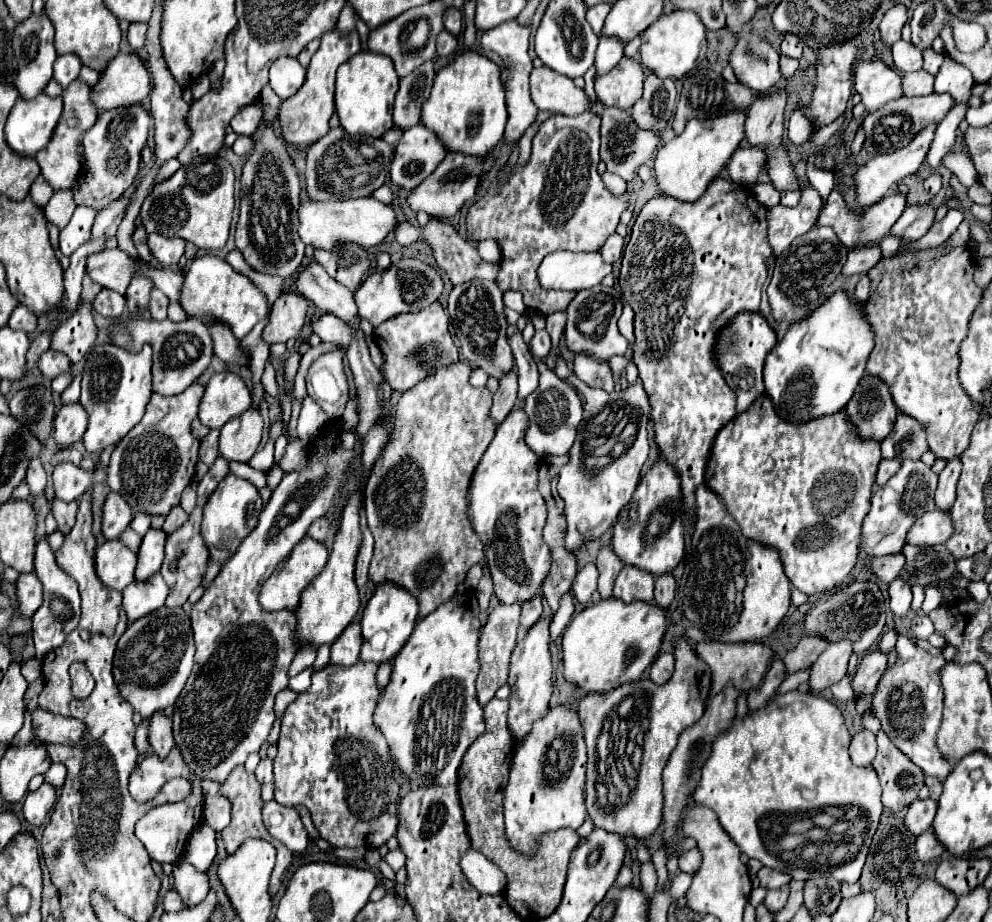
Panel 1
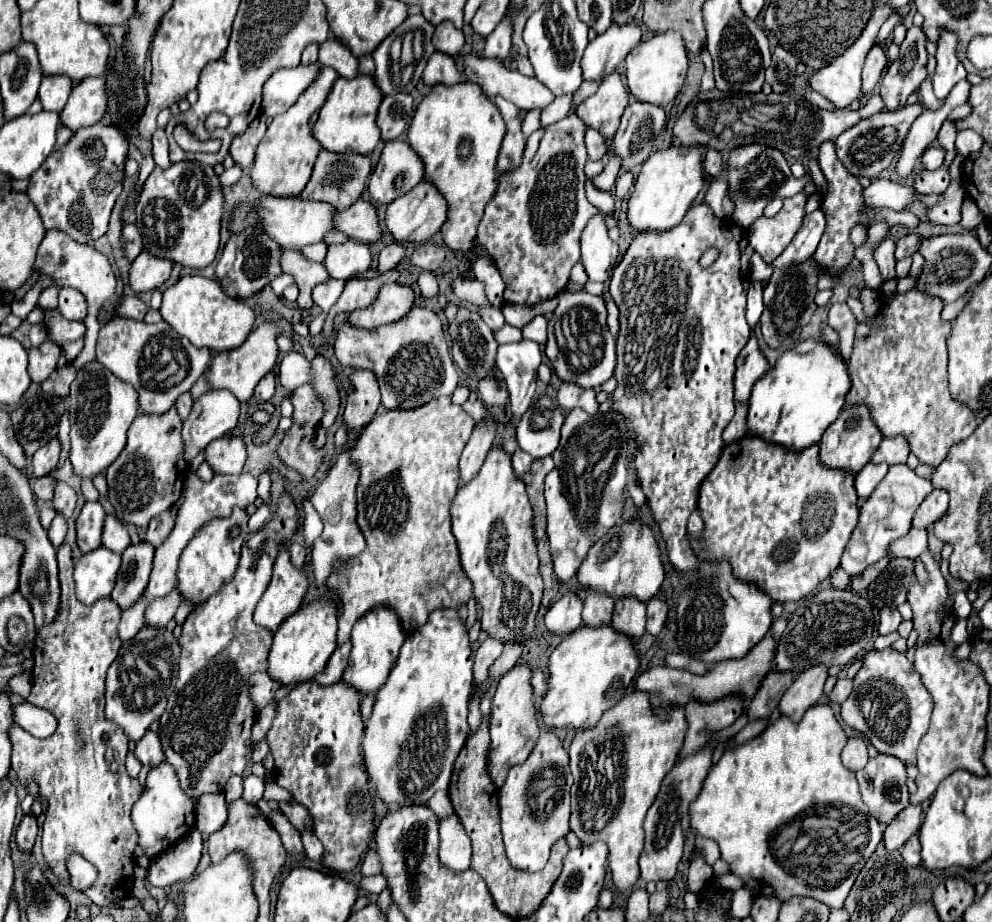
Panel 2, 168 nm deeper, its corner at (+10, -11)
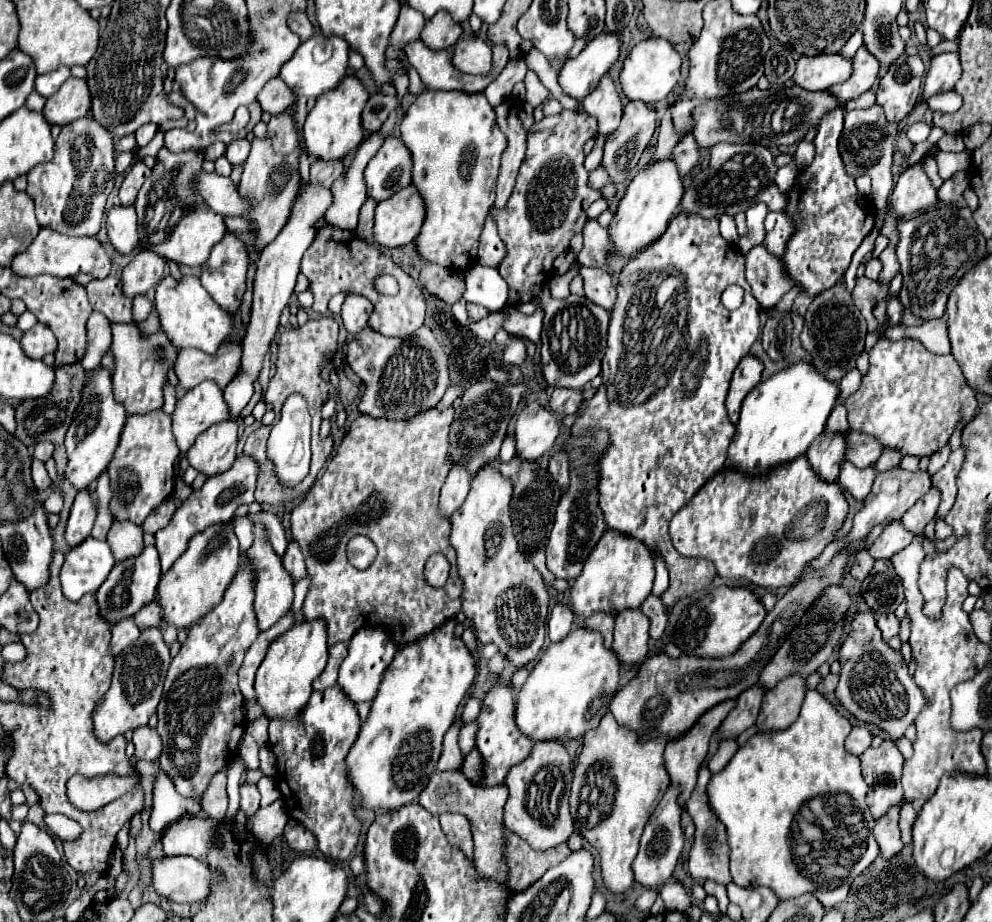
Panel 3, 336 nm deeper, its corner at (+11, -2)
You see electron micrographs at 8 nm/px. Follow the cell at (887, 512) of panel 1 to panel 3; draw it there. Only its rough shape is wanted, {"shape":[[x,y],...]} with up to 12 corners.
{"shape":[[903,468],[875,478],[853,526],[812,560],[823,568],[873,526],[901,520],[929,488],[925,470]]}

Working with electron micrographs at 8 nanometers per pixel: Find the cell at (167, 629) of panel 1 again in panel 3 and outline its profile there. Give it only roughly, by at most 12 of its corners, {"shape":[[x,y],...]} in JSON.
{"shape":[[159,628],[115,658],[93,714],[109,742],[147,724],[171,654]]}

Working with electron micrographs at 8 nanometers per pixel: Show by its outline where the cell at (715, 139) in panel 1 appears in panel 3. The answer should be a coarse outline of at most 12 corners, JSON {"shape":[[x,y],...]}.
{"shape":[[671,158],[645,164],[609,224],[631,258],[679,212],[683,180]]}

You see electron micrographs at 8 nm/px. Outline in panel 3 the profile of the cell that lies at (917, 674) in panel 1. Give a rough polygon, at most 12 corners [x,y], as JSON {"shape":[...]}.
{"shape":[[857,614],[835,696],[899,740],[927,706],[901,652]]}

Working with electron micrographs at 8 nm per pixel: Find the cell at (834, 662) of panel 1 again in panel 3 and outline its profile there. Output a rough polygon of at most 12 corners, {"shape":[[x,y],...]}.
{"shape":[[789,676],[765,694],[761,732],[793,724],[807,682]]}

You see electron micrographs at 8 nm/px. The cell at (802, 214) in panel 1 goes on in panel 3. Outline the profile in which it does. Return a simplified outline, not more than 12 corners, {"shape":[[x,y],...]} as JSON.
{"shape":[[765,244],[745,254],[747,282],[761,308],[793,288]]}

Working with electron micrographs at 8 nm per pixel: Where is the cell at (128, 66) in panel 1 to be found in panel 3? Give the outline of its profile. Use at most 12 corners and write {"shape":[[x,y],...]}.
{"shape":[[69,78],[43,116],[65,126],[89,114],[89,86]]}

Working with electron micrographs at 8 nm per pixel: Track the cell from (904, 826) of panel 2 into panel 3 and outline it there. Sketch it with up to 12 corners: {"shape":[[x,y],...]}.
{"shape":[[901,802],[877,820],[875,838],[881,856],[891,858],[901,848]]}

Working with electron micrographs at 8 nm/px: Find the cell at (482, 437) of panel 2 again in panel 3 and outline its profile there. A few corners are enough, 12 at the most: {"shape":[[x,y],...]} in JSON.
{"shape":[[453,466],[441,488],[439,510],[451,516],[465,500],[471,474]]}

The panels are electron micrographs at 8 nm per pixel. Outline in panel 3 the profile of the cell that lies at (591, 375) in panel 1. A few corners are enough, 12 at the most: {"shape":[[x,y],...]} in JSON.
{"shape":[[555,388],[551,408],[573,414],[583,402],[581,390]]}

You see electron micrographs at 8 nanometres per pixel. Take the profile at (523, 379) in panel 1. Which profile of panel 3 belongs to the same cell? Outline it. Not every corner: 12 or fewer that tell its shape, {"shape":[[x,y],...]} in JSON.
{"shape":[[475,264],[463,298],[489,312],[507,304],[499,270]]}

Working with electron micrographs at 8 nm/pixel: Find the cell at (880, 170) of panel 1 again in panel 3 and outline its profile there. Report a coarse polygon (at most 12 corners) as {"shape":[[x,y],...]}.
{"shape":[[937,54],[923,84],[923,102],[951,92],[961,78],[959,54]]}

